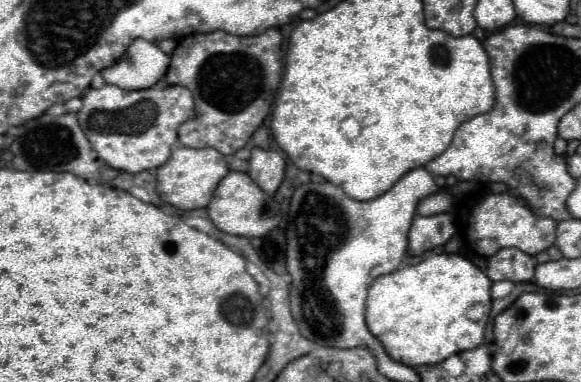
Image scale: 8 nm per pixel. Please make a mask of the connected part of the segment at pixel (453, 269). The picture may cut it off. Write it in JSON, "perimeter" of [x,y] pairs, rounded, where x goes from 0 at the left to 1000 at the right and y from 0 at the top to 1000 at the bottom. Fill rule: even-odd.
{"perimeter":[[[744,665],[733,681],[647,728],[633,759],[630,848],[637,869],[661,901],[671,937],[699,958],[747,958],[778,927],[812,916],[833,895],[833,864],[847,806],[847,733],[792,665]]]}

